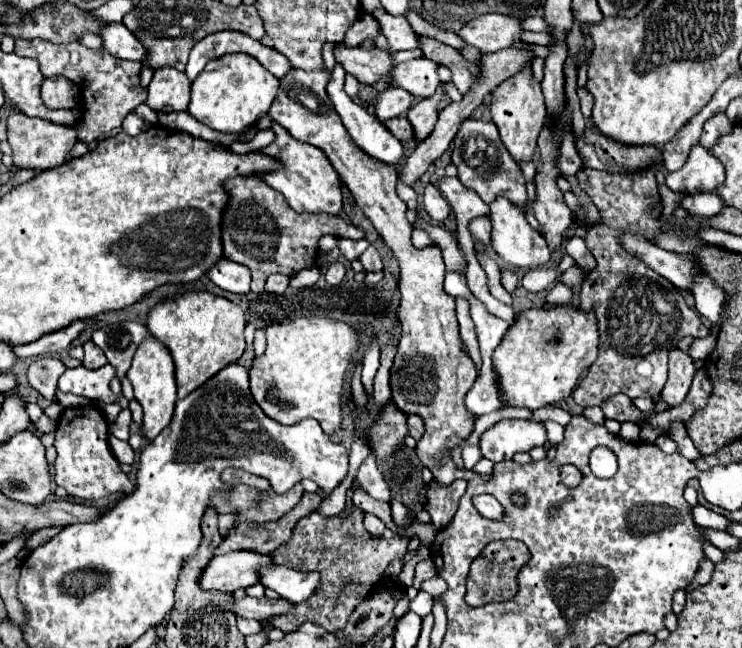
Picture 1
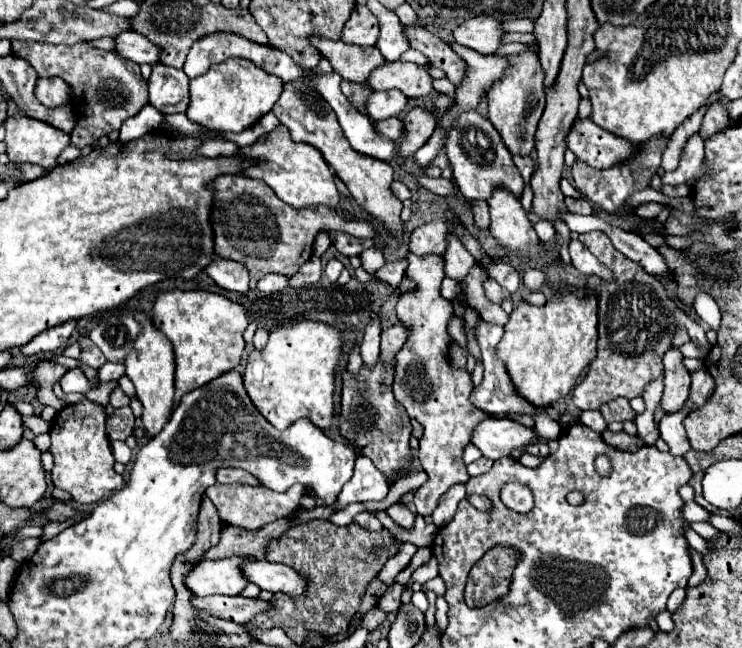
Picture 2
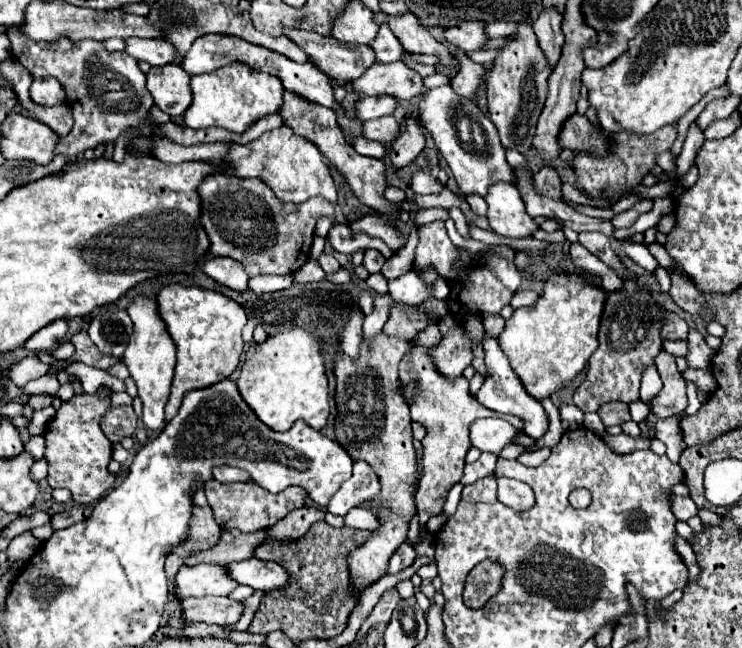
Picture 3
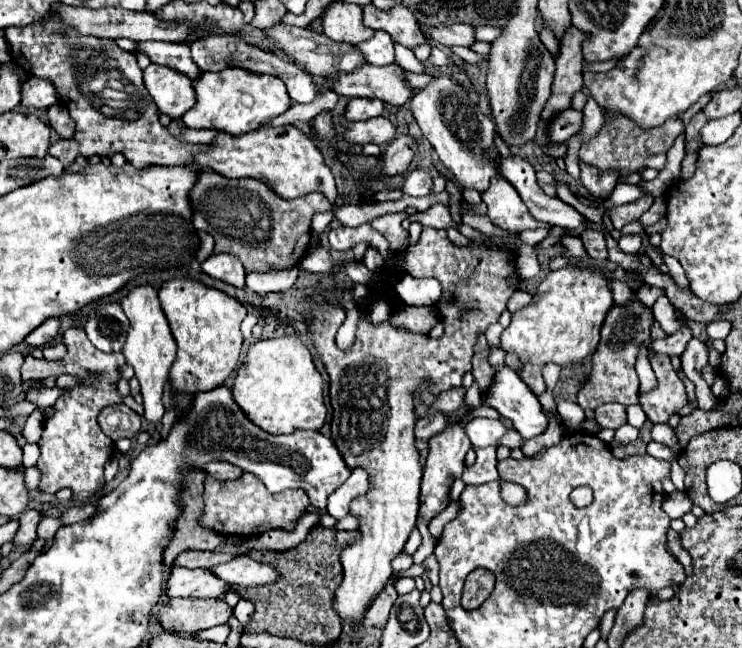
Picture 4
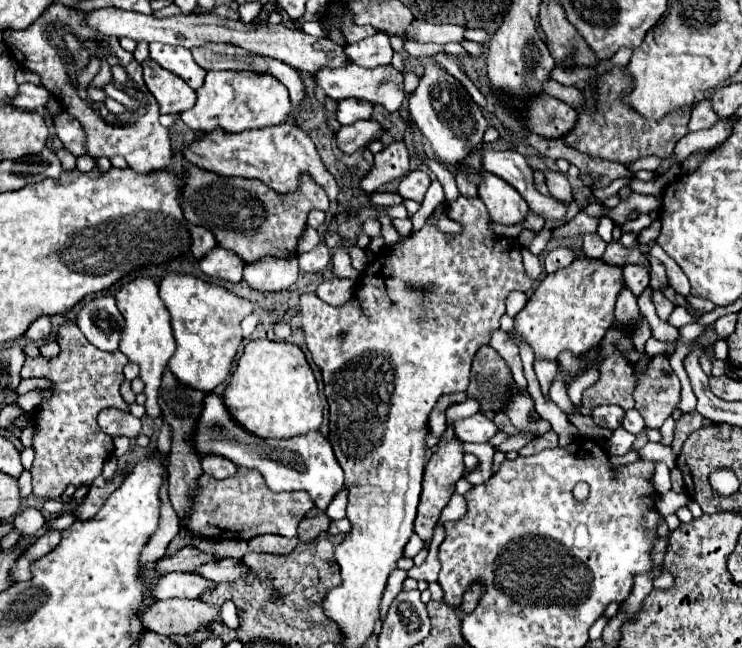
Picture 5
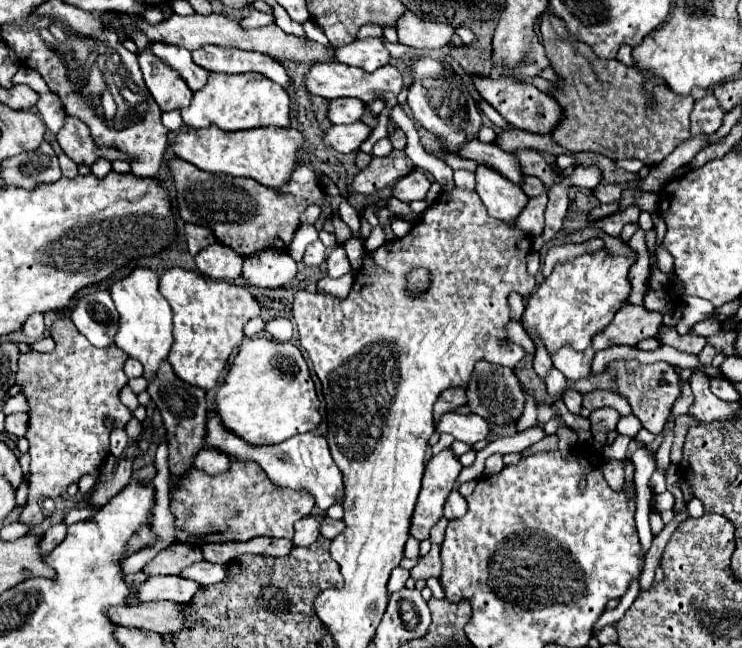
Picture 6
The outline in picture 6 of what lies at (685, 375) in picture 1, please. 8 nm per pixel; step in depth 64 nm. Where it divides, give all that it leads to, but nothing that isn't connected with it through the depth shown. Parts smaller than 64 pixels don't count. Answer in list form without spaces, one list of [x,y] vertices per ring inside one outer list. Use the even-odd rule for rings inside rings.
[[[614,360],[614,362],[606,364],[606,368],[598,376],[590,374],[582,380],[568,380],[564,392],[566,390],[576,390],[580,394],[588,394],[594,390],[612,390],[628,400],[632,414],[640,420],[642,428],[646,428],[648,432],[658,436],[672,412],[672,404],[680,396],[680,380],[668,362],[640,364],[638,360]]]

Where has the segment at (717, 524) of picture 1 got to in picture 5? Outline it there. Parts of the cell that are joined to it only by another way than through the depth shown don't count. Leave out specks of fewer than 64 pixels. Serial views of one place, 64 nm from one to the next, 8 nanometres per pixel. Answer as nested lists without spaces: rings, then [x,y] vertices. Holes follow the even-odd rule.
[[[666,492],[666,494],[660,494],[658,500],[656,500],[656,510],[666,516],[666,514],[674,514],[680,506],[686,506],[688,504],[688,496],[682,492],[682,494],[676,494],[676,492]]]

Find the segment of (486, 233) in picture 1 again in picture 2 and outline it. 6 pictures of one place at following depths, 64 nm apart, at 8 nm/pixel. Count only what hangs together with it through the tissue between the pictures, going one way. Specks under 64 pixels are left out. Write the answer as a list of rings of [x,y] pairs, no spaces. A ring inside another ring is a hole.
[[[472,200],[472,212],[474,212],[474,220],[476,220],[476,226],[480,230],[486,230],[488,224],[490,224],[490,218],[488,218],[488,204],[484,200]]]

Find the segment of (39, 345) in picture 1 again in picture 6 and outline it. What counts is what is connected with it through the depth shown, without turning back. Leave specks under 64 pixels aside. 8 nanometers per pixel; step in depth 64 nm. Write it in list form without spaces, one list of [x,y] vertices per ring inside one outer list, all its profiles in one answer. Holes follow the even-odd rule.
[[[32,314],[24,326],[22,326],[22,332],[28,336],[28,340],[40,340],[44,334],[46,334],[46,326],[44,326],[44,318],[42,314]]]

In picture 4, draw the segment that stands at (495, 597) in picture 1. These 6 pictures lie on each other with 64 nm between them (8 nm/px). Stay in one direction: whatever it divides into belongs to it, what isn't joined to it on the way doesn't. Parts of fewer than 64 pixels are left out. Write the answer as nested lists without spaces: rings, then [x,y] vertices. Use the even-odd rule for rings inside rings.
[[[476,570],[468,576],[466,586],[464,586],[464,596],[462,596],[462,606],[466,610],[474,610],[478,608],[492,592],[494,586],[494,578],[490,576],[488,570]]]

